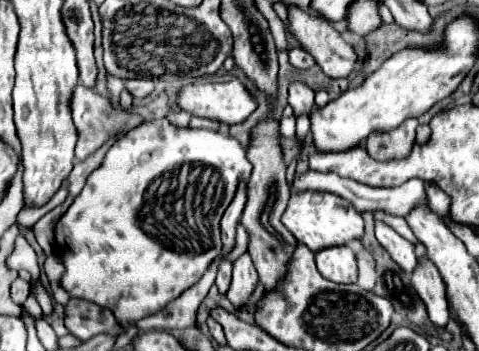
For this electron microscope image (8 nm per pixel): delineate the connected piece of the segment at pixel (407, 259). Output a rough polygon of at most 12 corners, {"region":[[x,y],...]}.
{"region":[[375,220],[379,244],[405,272],[417,264],[415,246]]}

